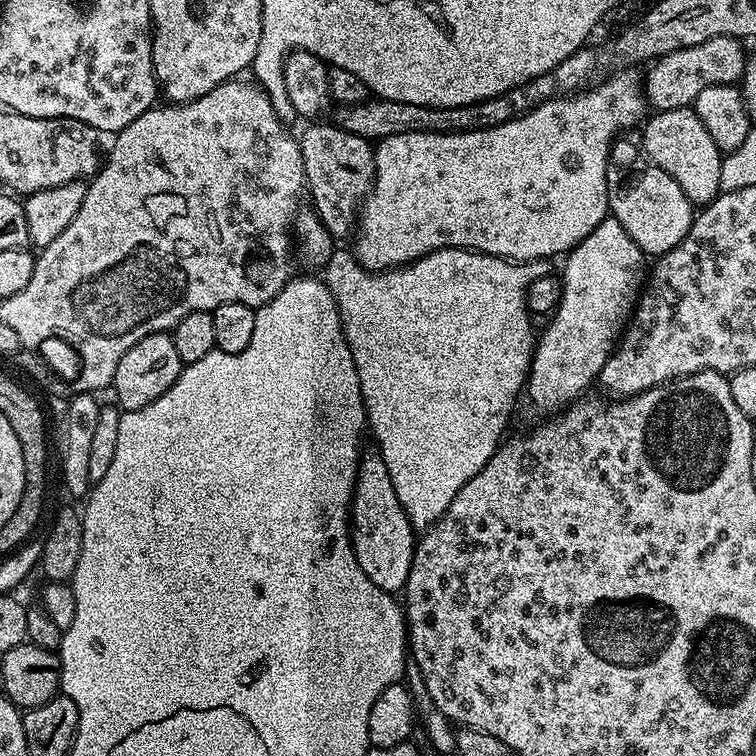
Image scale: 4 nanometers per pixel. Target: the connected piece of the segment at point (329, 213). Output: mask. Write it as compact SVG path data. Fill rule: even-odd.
M312 122L307 125L304 133L299 133L298 139L302 150L302 166L304 167L304 183L307 195L312 196L311 207L316 217L326 226L326 230L333 238L340 238L357 227L358 213L366 197L372 190L372 179L376 177L376 153L373 145L366 138L358 134L350 134L346 129L332 124Z

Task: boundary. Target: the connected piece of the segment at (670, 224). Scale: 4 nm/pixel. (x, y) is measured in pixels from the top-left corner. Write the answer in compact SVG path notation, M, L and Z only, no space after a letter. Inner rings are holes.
M617 138L612 142L612 153L608 156L608 211L611 219L617 220L634 238L648 258L664 256L690 230L694 219L694 205L686 198L682 186L644 155L644 149L632 140Z

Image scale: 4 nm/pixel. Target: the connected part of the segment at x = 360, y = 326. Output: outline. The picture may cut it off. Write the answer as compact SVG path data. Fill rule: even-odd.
M443 248L437 252L431 252L425 256L419 256L411 264L403 268L393 268L386 272L370 272L356 261L355 255L351 251L340 252L333 250L330 258L324 264L322 269L323 279L326 281L328 288L334 294L334 302L336 309L340 315L342 322L342 330L346 342L350 346L350 354L354 358L354 366L358 370L358 378L362 386L362 398L364 399L364 414L366 417L367 427L370 429L370 436L376 439L375 451L378 453L382 462L386 462L386 470L390 470L390 482L394 482L394 494L398 494L398 502L402 504L402 510L407 514L408 520L412 523L413 529L427 530L438 522L438 518L442 518L442 514L446 514L446 510L450 506L450 502L454 502L454 498L458 494L458 490L462 490L462 486L466 486L466 482L470 482L470 478L474 478L474 474L478 474L478 470L482 470L482 466L486 466L486 462L490 462L490 458L495 454L497 448L500 447L505 439L504 431L508 428L508 419L512 416L512 410L516 406L516 399L522 396L528 383L528 372L532 369L532 350L534 347L534 332L532 336L532 320L533 317L528 311L528 288L534 282L534 278L545 275L545 265L540 262L517 262L515 260L505 260L502 256L491 256L485 252L472 252L469 248Z

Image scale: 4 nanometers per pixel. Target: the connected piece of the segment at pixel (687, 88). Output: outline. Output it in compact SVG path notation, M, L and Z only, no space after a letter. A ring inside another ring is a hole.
M733 36L710 38L701 45L688 49L674 50L659 57L652 68L643 77L644 94L649 105L653 104L656 112L665 112L675 108L687 108L706 90L706 86L715 84L733 84L741 79L744 73L745 46Z

